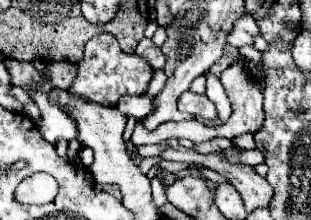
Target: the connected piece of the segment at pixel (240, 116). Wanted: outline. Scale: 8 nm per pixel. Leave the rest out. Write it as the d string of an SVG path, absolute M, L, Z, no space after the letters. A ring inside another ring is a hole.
M243 59L227 67L219 79L231 99L233 115L229 121L213 133L213 137L235 139L243 133L257 133L263 123L263 83L257 77L251 77Z

